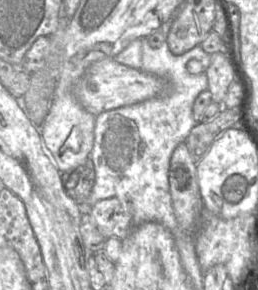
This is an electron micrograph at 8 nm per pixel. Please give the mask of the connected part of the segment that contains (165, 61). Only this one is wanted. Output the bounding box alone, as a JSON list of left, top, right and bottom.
[80,38,211,231]

